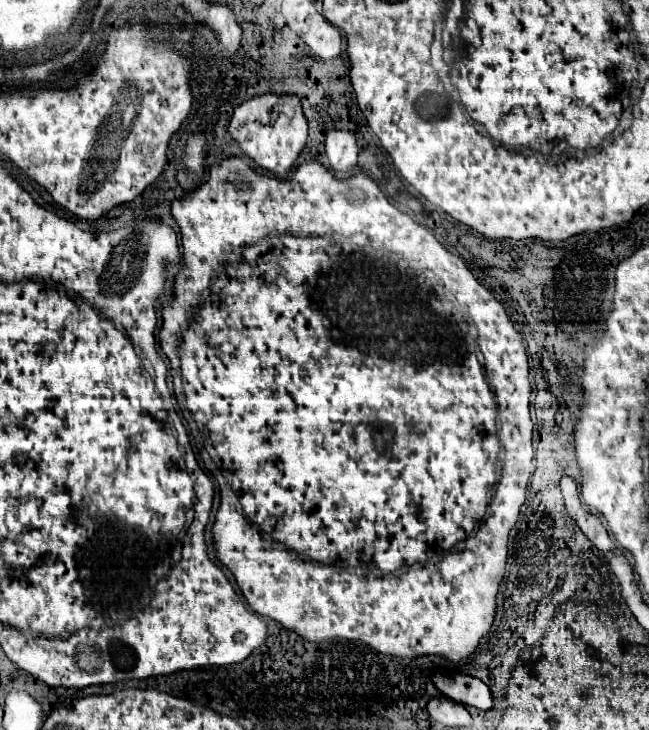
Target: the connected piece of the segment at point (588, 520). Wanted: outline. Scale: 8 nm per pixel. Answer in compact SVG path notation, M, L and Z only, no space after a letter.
M562 477L560 479L560 489L562 489L562 497L564 497L564 505L566 505L566 513L570 515L570 519L580 527L580 531L594 541L596 535L608 535L606 529L602 527L602 523L592 517L590 513L586 513L580 505L578 499L578 489L576 489L576 481L570 477Z

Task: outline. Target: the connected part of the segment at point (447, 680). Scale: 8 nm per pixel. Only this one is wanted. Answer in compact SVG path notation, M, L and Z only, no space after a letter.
M450 673L450 675L434 675L432 677L434 685L442 695L448 699L476 707L480 711L490 711L494 701L492 701L492 691L486 683L482 683L478 677L470 677L464 673Z

